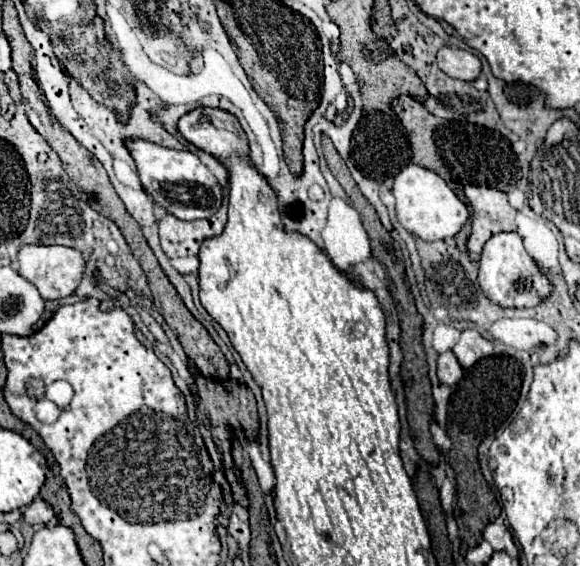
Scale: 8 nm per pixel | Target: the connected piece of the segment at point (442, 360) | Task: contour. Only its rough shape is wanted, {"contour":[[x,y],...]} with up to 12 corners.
{"contour":[[452,351],[438,357],[438,379],[456,385],[462,367]]}

